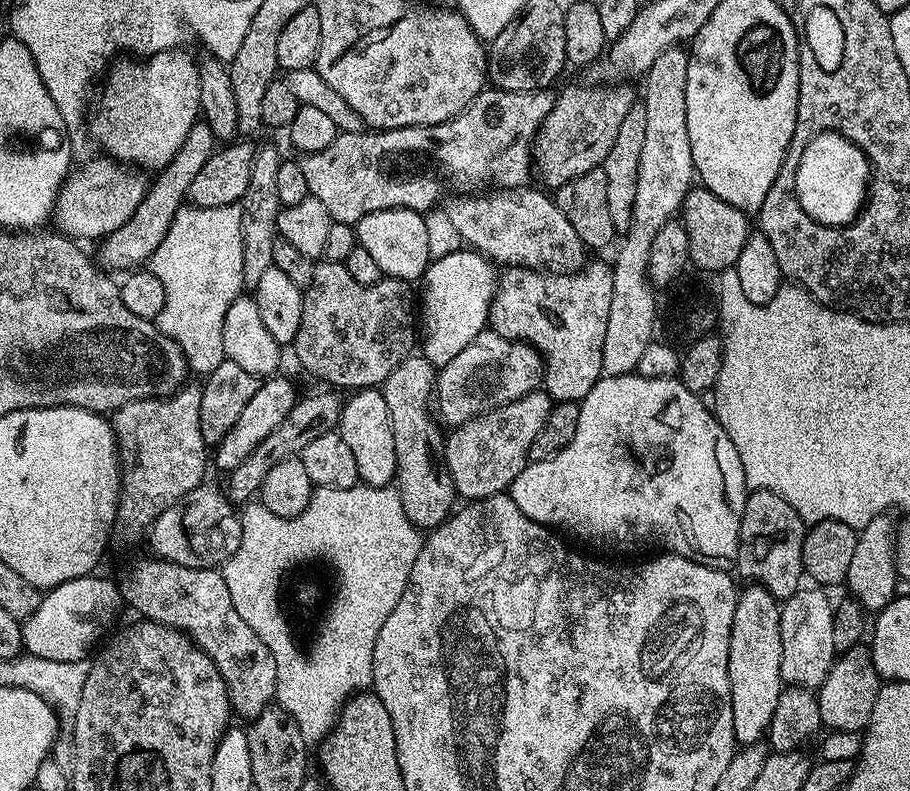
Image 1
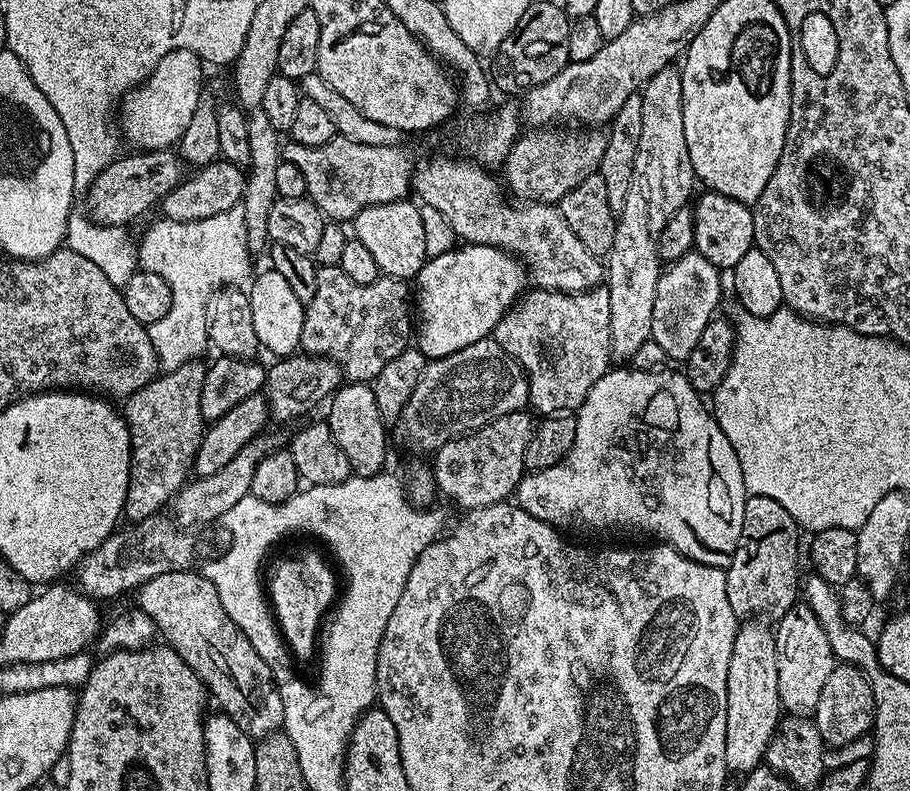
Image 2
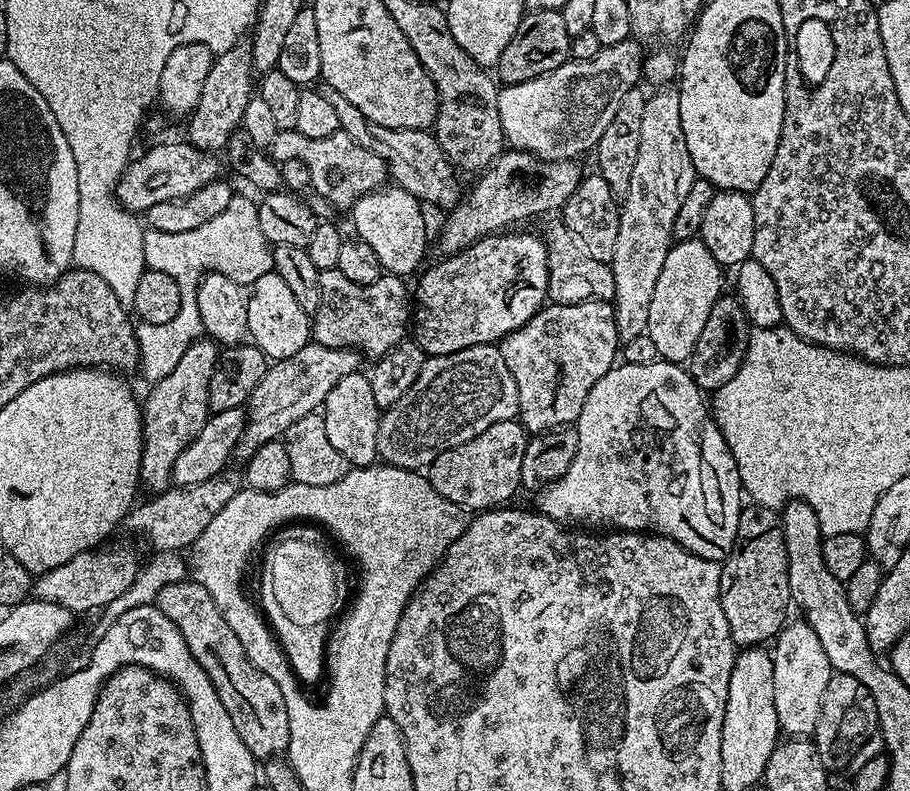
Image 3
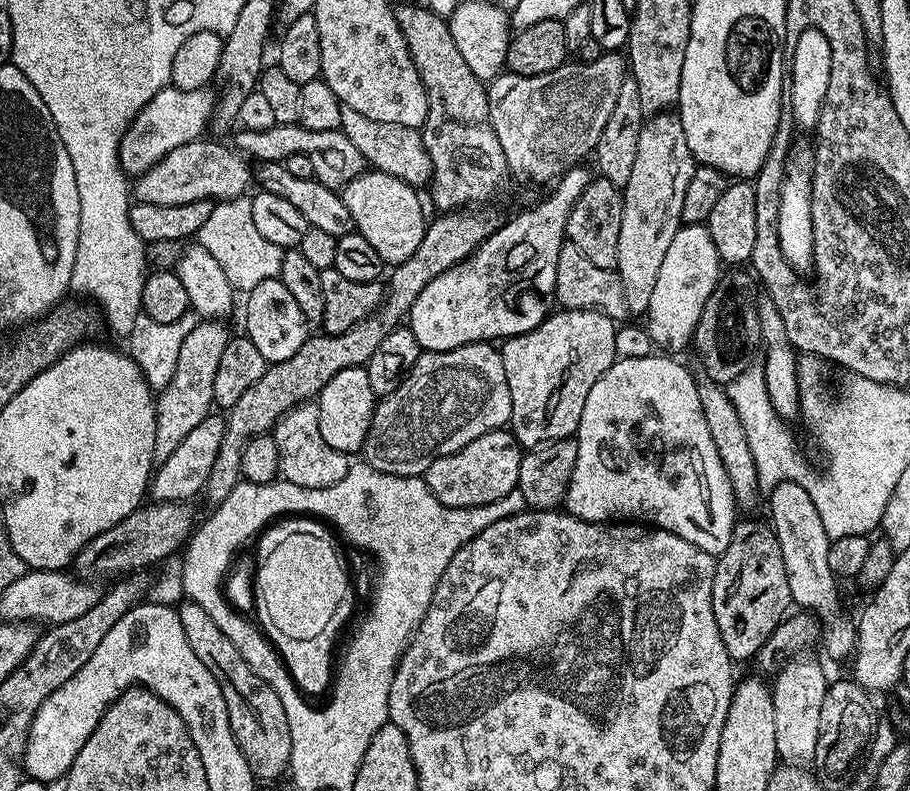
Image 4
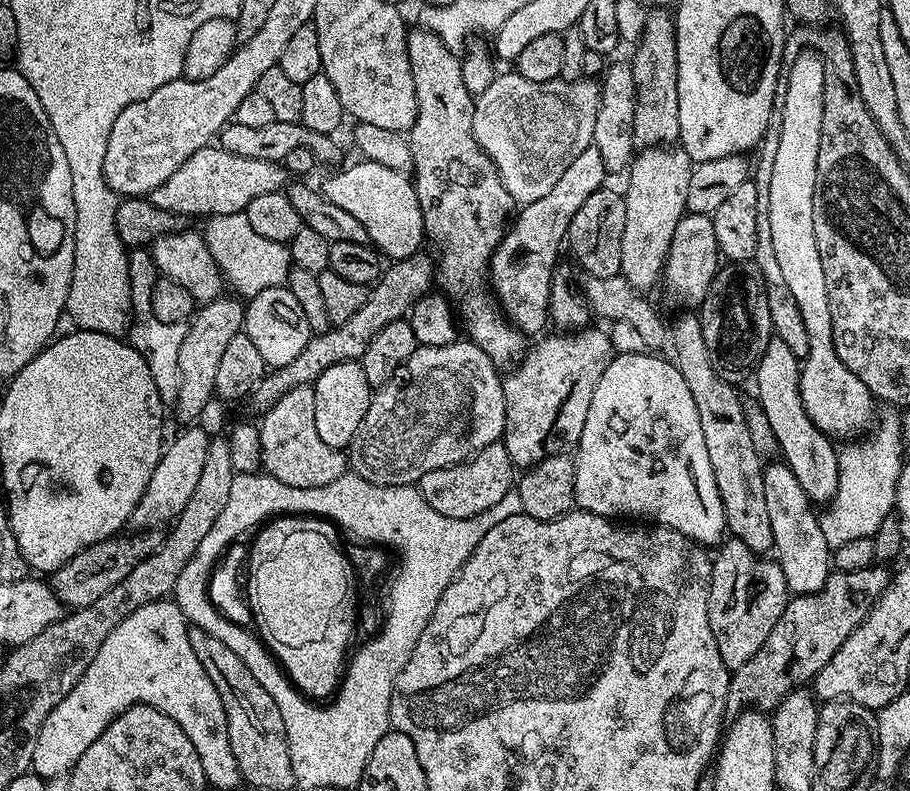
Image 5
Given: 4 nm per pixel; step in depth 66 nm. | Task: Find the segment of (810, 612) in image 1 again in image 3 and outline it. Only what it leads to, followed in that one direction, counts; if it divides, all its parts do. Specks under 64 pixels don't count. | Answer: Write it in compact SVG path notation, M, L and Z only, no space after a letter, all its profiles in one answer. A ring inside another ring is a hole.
M796 618L796 621L785 623L784 627L780 629L778 635L774 637L774 645L771 649L772 661L774 662L774 714L778 714L778 726L781 733L788 738L808 738L815 733L818 726L818 714L822 710L822 694L826 694L826 686L833 676L832 667L830 666L830 658L826 658L826 650L822 650L822 642L818 638L818 634L814 634L814 630L802 618Z

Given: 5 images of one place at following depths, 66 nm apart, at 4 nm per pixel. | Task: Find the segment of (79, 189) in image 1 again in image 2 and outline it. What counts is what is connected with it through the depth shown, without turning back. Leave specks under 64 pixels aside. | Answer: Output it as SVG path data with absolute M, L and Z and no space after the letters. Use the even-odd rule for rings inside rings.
M136 150L133 156L121 155L112 161L98 178L86 189L88 196L87 215L97 224L109 228L124 228L135 222L139 216L155 209L170 190L179 186L182 179L182 161L172 150Z

